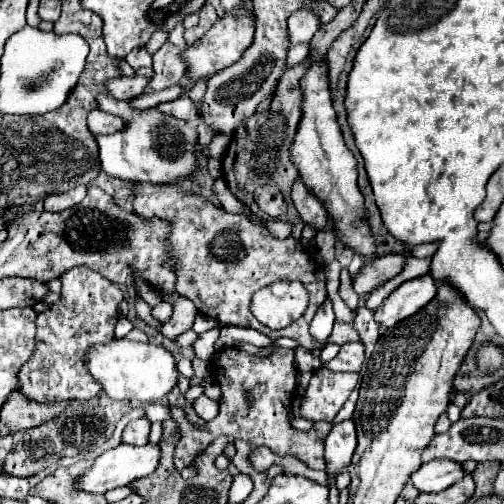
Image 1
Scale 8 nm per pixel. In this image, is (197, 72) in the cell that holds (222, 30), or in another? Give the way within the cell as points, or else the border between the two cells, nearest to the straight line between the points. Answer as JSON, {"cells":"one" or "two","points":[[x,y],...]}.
{"cells":"one","points":[[209,50]]}

